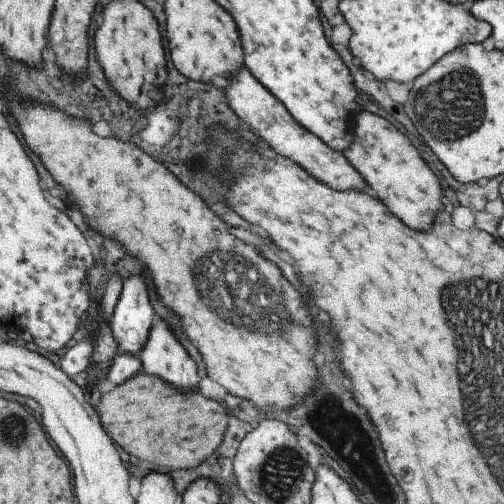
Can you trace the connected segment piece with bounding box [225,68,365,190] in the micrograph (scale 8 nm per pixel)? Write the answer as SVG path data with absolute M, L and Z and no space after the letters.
M244 68L236 75L231 75L228 83L225 95L233 111L277 153L292 159L306 172L310 172L314 178L326 182L326 186L334 186L334 190L350 190L350 188L364 190L365 180L356 169L352 168L344 154L330 148L314 133L300 126L282 102L259 83L248 69Z

